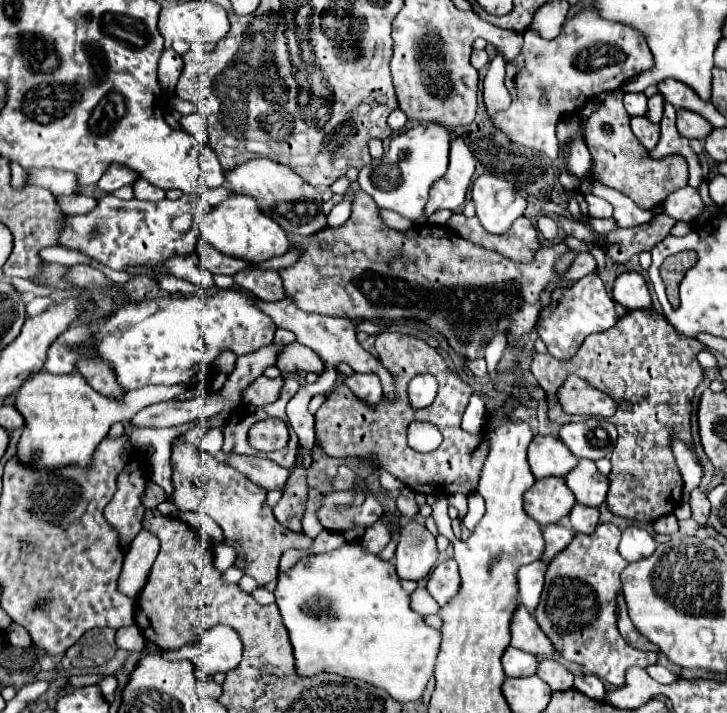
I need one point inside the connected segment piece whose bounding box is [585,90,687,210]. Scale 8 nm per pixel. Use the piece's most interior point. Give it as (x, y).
(619, 161)

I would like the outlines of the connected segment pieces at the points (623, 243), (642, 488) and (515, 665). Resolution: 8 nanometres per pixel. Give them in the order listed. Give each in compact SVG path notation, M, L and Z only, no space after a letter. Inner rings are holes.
M657 214L649 224L633 226L633 228L621 228L605 236L605 242L609 244L609 254L615 262L627 262L633 254L639 254L643 250L651 250L657 242L661 242L669 230L675 226L673 218L667 214Z
M643 308L627 312L613 328L587 336L577 354L569 360L557 360L549 352L533 354L531 374L545 390L549 404L547 416L551 422L571 422L571 416L563 412L557 400L561 384L571 374L577 374L617 402L617 412L609 420L615 424L619 440L611 454L613 468L607 476L609 492L605 500L615 516L653 522L673 514L683 502L683 478L671 444L673 440L683 440L695 454L691 438L691 400L695 388L705 378L705 372L697 362L697 354L703 348L707 350L697 338L689 340L673 332L673 326L653 308Z
M505 648L503 656L501 656L501 662L503 662L503 670L507 676L533 676L535 670L537 670L537 658L529 652L521 652L517 648Z

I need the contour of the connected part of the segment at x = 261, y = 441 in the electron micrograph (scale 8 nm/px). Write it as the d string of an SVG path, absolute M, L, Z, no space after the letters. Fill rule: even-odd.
M265 418L253 424L248 432L249 444L258 451L281 450L289 442L287 424L281 418Z

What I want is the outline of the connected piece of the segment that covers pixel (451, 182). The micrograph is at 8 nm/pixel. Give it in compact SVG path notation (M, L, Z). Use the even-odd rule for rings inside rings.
M455 138L451 142L451 158L449 170L441 176L429 190L427 216L439 208L455 210L465 202L465 194L475 172L475 156L463 138Z

